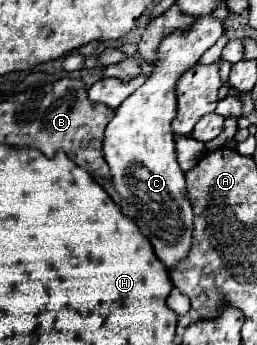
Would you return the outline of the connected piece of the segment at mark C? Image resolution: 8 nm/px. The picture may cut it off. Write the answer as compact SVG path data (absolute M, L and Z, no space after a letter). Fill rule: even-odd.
M200 16L184 30L174 30L164 36L152 62L152 72L146 82L130 94L118 108L104 136L104 158L110 166L116 192L132 208L132 220L150 240L156 256L166 268L176 266L192 242L192 208L186 196L184 172L176 162L174 132L170 128L176 116L176 82L200 56L218 40L222 24L212 16ZM178 208L178 212L176 212Z

